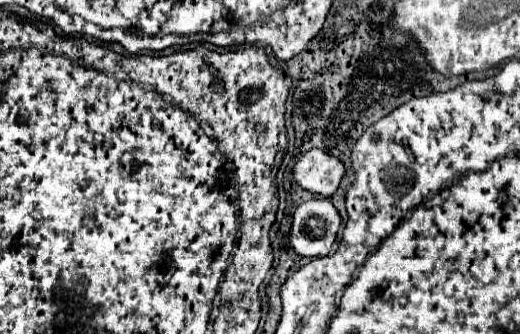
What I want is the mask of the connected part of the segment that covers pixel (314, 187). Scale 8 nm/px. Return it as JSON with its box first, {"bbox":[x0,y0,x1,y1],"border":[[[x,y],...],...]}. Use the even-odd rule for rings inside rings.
{"bbox":[294,150,344,198],"border":[[[322,150],[306,152],[294,166],[294,180],[304,190],[312,194],[322,194],[324,198],[330,198],[338,190],[344,176],[344,164]]]}

